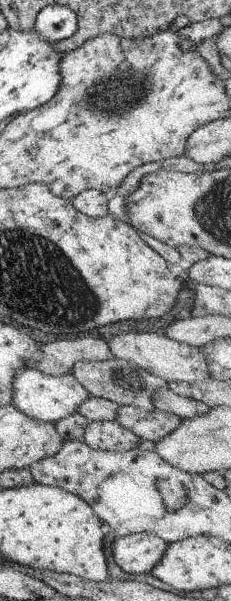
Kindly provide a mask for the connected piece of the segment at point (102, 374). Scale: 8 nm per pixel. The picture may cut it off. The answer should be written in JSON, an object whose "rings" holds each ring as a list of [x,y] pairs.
{"rings":[[[113,358],[108,361],[79,361],[71,372],[73,376],[87,389],[91,397],[103,397],[119,406],[127,405],[144,411],[153,411],[153,395],[161,389],[169,389],[166,380],[143,370],[135,363]]]}

